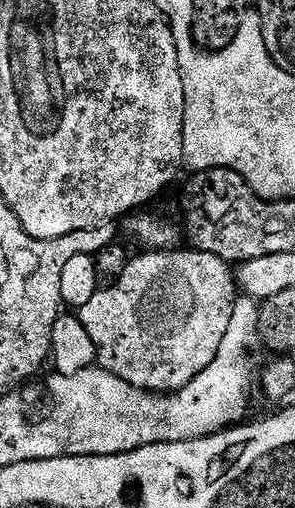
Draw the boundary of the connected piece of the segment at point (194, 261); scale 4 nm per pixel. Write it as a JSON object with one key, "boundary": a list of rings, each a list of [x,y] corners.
{"boundary":[[[150,250],[139,253],[143,255],[136,259],[135,256],[128,258],[125,273],[121,273],[115,285],[102,288],[89,305],[77,311],[81,325],[85,325],[85,333],[89,333],[95,346],[98,366],[142,391],[170,393],[189,385],[189,381],[217,357],[217,349],[221,349],[221,341],[225,341],[225,333],[229,333],[229,321],[233,321],[237,275],[232,264],[213,253],[179,250]]]}

